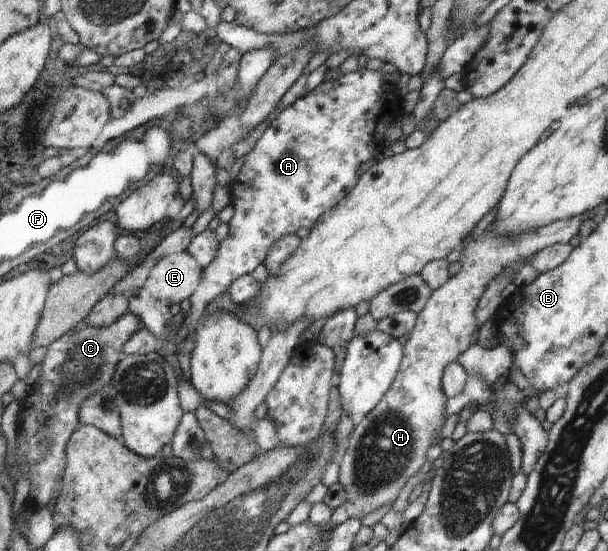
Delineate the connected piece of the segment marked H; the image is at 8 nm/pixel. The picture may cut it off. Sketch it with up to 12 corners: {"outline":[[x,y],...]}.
{"outline":[[585,214],[460,249],[396,377],[353,429],[333,529],[392,505],[441,437],[444,368],[478,341],[504,268],[568,244]]}

